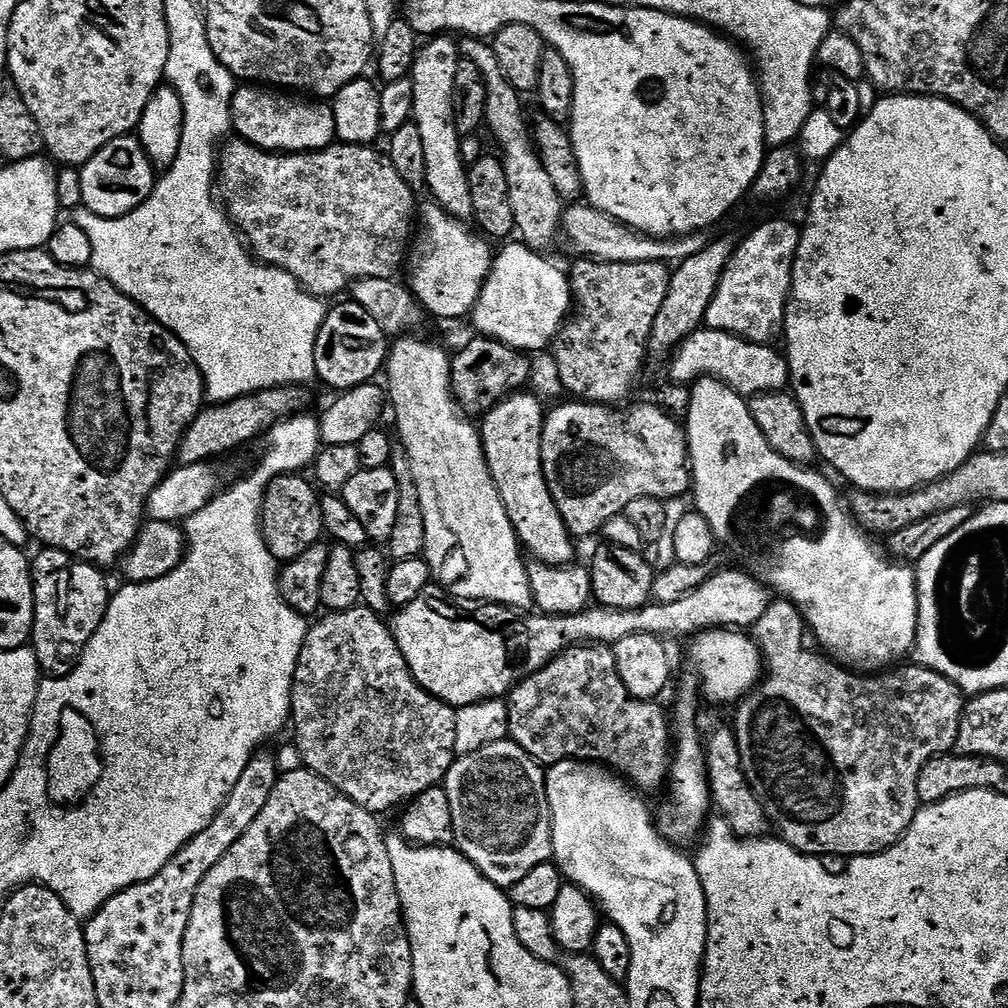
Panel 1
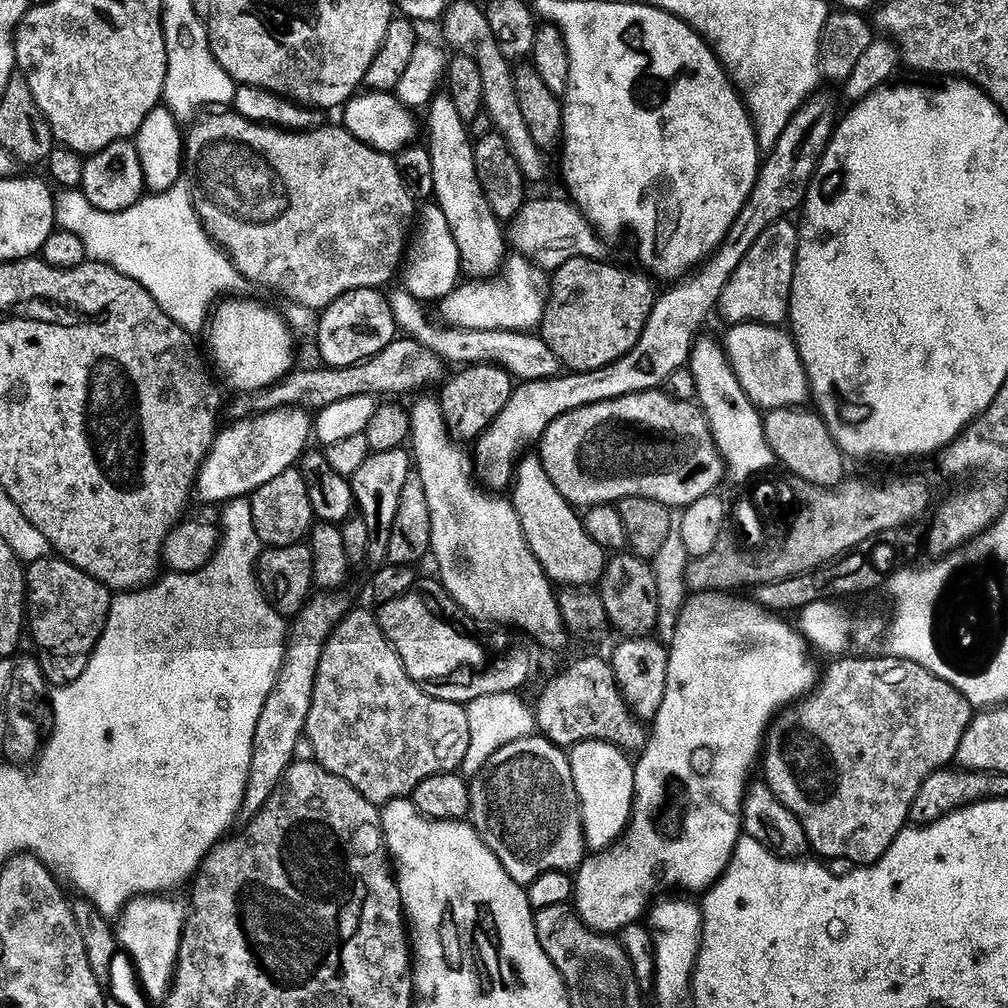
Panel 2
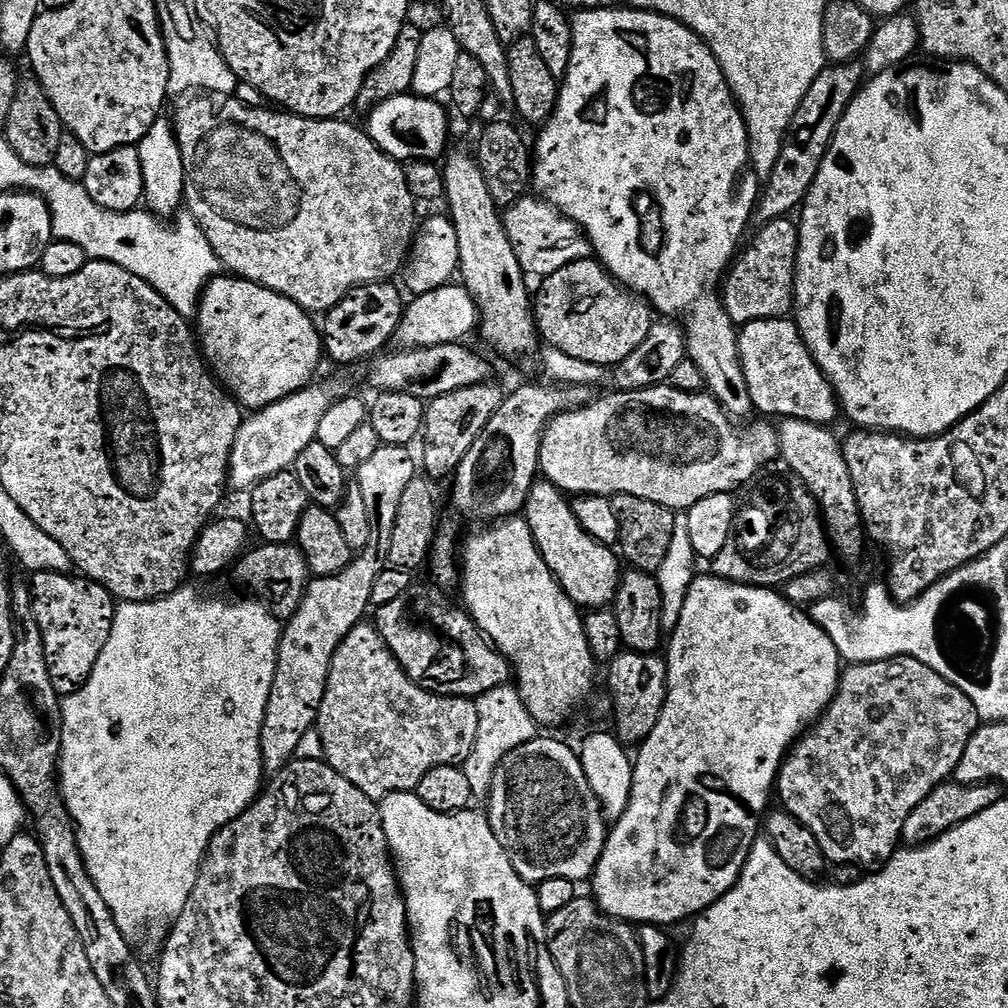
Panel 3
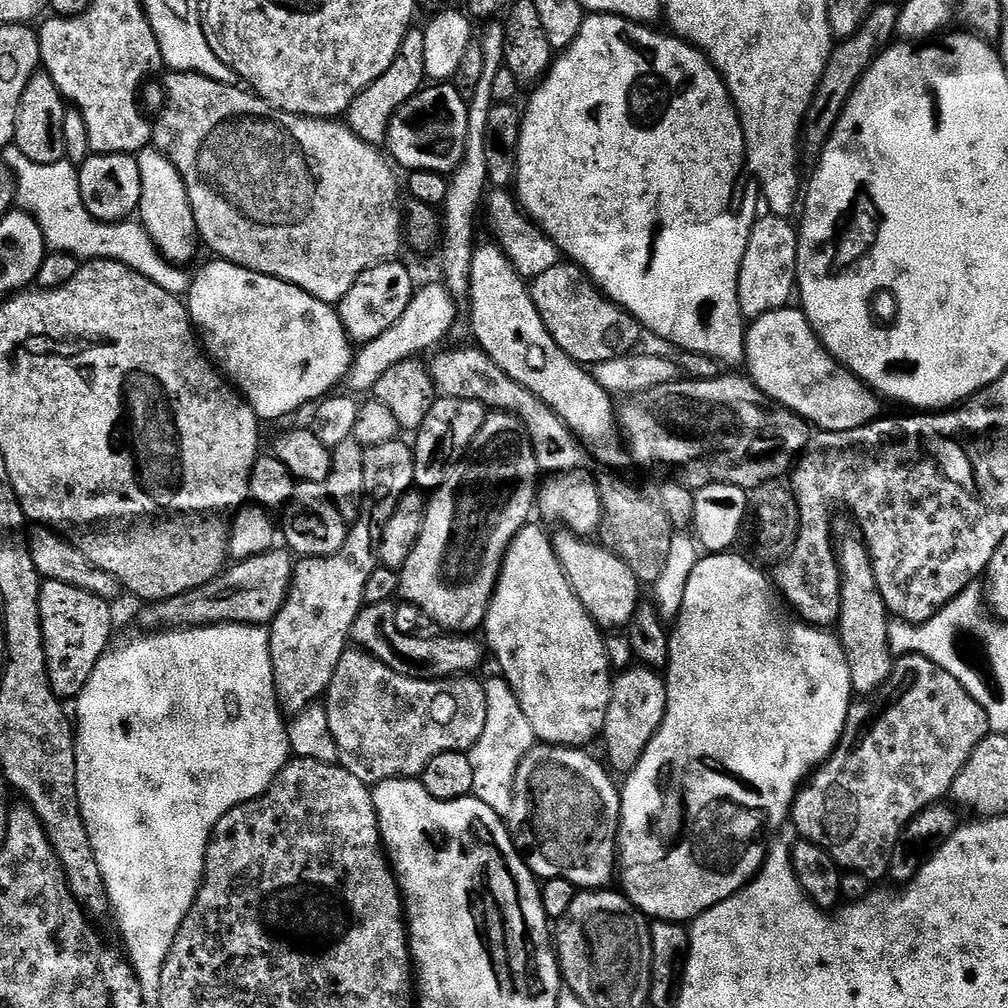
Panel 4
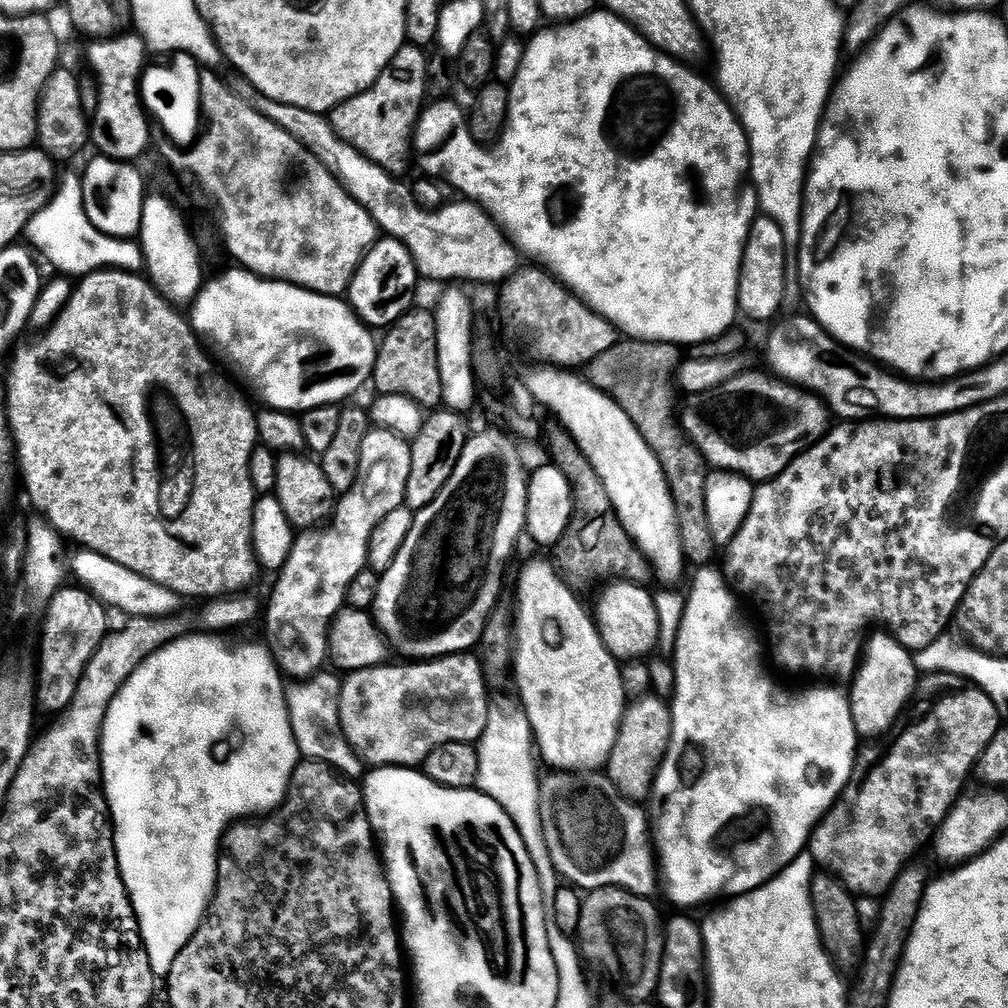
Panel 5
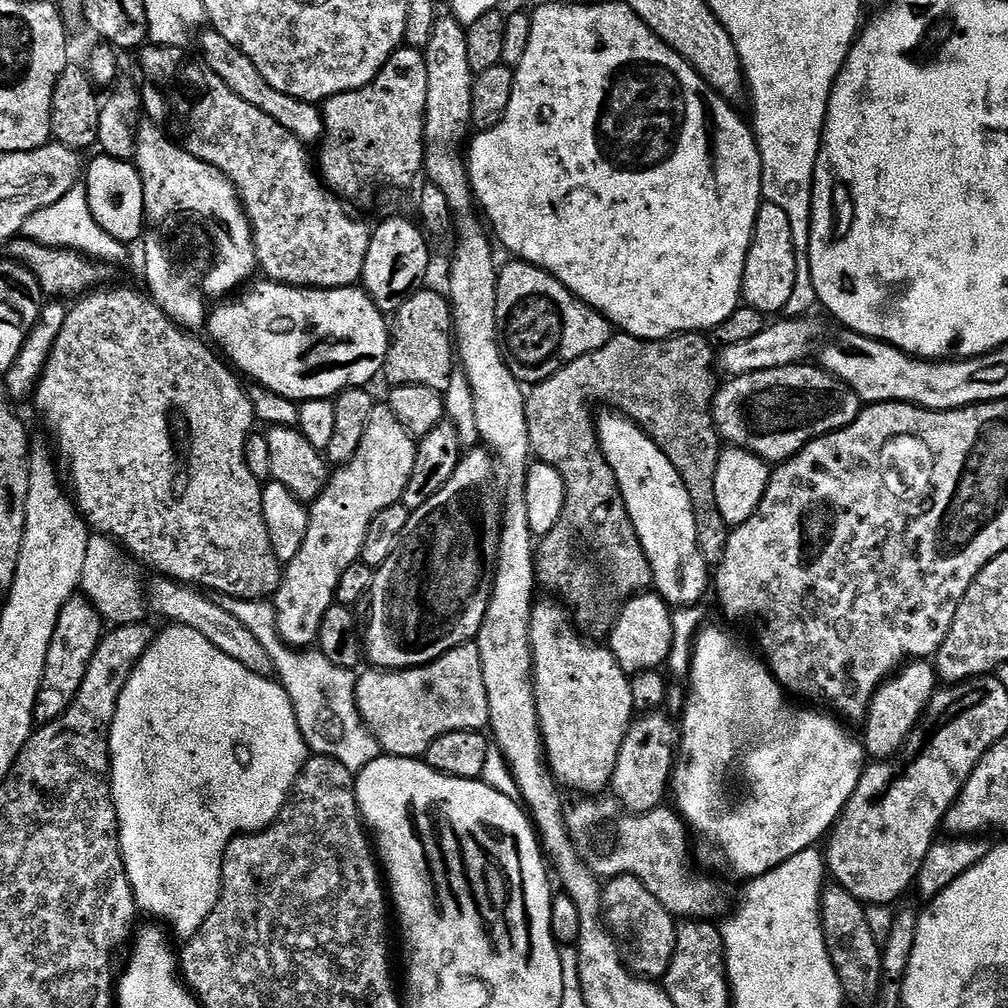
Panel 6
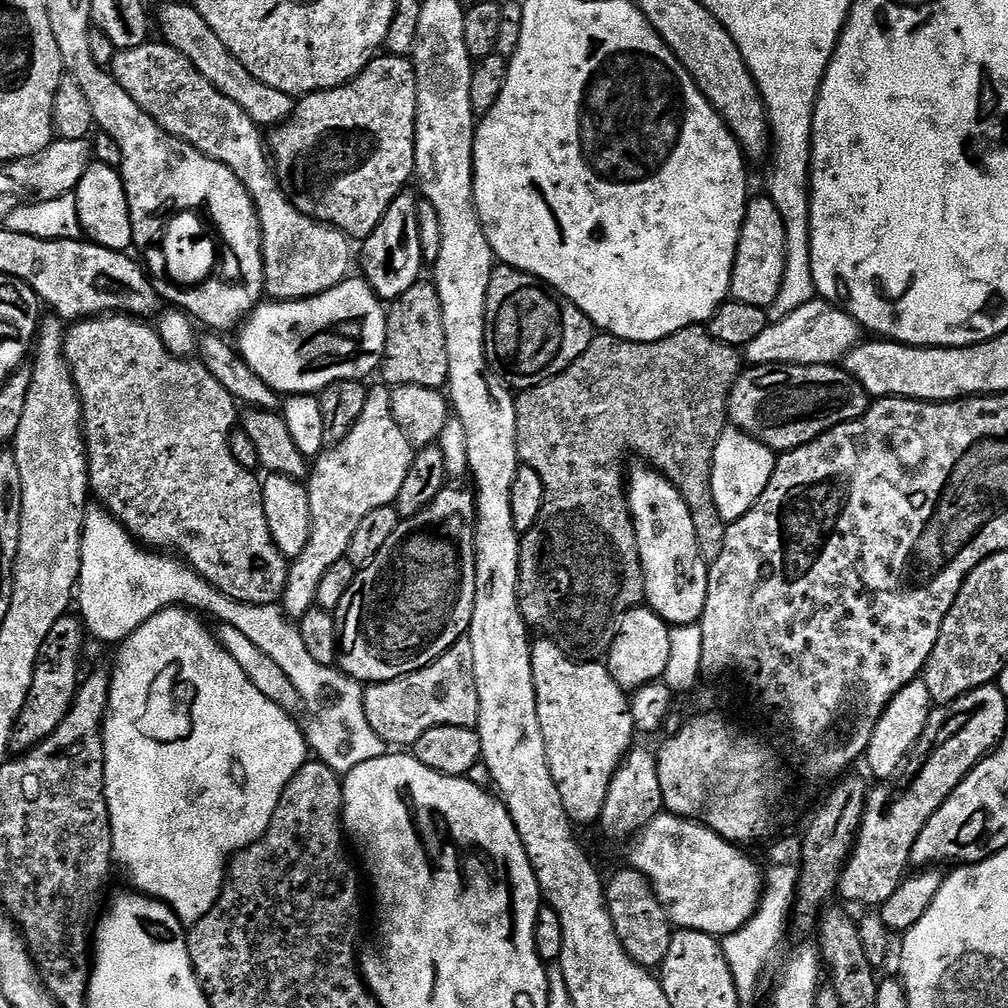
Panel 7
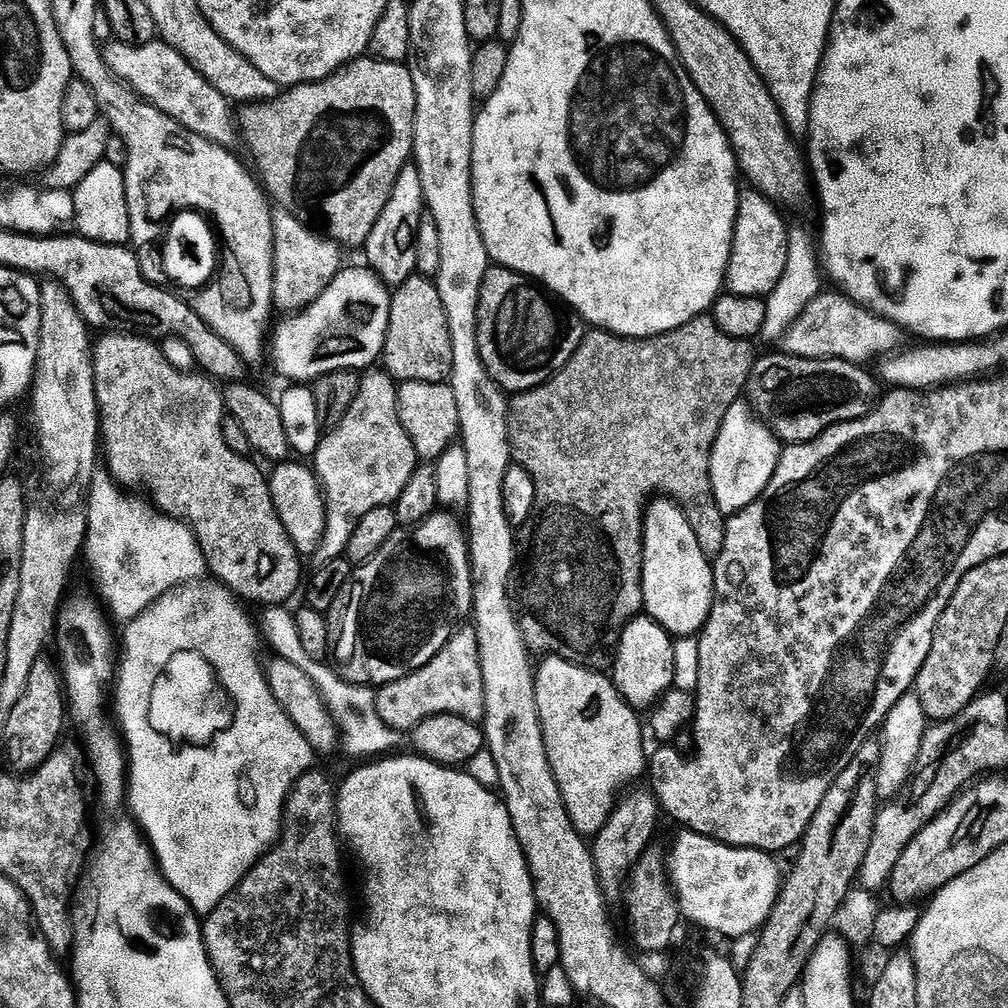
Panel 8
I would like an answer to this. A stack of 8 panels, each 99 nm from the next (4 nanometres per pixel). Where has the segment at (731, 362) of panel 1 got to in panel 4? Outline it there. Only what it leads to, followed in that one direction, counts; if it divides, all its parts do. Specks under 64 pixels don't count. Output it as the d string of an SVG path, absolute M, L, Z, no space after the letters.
M785 306L755 317L746 328L744 359L756 389L773 405L789 408L807 420L813 429L845 432L866 426L881 415L876 393L824 348L799 307Z

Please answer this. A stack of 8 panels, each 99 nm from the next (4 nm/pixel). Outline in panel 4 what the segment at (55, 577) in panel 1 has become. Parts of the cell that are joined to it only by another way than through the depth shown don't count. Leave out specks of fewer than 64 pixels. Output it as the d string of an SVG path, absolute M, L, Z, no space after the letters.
M44 580L40 585L42 638L46 646L46 670L52 693L61 702L75 701L90 682L98 662L109 651L112 640L112 608L109 601L94 593L67 585L66 582Z

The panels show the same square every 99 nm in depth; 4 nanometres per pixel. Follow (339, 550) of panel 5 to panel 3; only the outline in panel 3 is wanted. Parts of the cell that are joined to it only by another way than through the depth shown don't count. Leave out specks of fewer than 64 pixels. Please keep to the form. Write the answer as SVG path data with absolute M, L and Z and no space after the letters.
M367 542L360 552L355 553L352 563L347 564L333 576L317 576L309 579L308 588L304 591L298 610L283 625L280 633L280 649L276 659L276 673L270 690L270 702L266 702L266 718L260 731L260 745L264 759L265 773L281 772L293 759L298 750L298 742L302 742L302 734L313 731L316 715L322 706L322 698L326 694L326 682L330 674L330 662L346 634L354 630L354 626L365 619L370 612L370 589L374 586L378 574L388 564L388 544Z

